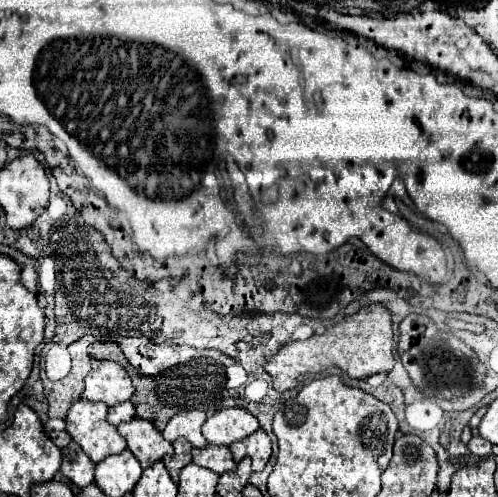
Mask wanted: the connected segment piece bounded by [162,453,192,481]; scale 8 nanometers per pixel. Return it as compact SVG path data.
M190 453L168 455L168 457L162 459L162 463L166 465L166 469L168 469L168 473L170 473L170 477L172 477L174 481L178 481L178 473L180 473L180 469L186 467L190 461L192 461L192 455L190 455Z

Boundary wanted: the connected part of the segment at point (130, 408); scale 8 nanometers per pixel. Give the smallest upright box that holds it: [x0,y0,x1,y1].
[108,401,136,425]

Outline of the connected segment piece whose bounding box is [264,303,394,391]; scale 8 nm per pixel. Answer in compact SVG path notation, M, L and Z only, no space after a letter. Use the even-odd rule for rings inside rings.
M380 303L368 305L358 313L342 319L322 335L312 335L306 341L288 341L264 363L264 371L272 377L272 387L276 391L288 391L296 389L308 377L332 365L342 369L352 379L364 379L382 371L388 373L394 367L392 319L386 307Z

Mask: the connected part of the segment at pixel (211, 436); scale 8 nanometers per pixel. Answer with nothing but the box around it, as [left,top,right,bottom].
[202,407,258,445]

